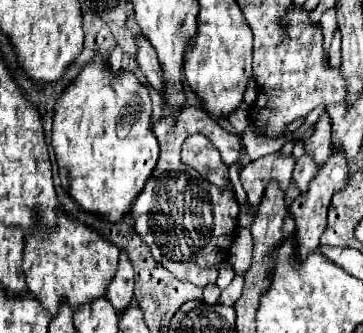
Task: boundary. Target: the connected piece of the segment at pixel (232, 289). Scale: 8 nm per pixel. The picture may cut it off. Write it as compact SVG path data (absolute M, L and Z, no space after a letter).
M236 276L232 280L232 284L226 290L222 290L222 296L220 296L220 304L222 306L234 306L236 304L236 300L242 294L242 280L244 280L242 276Z

